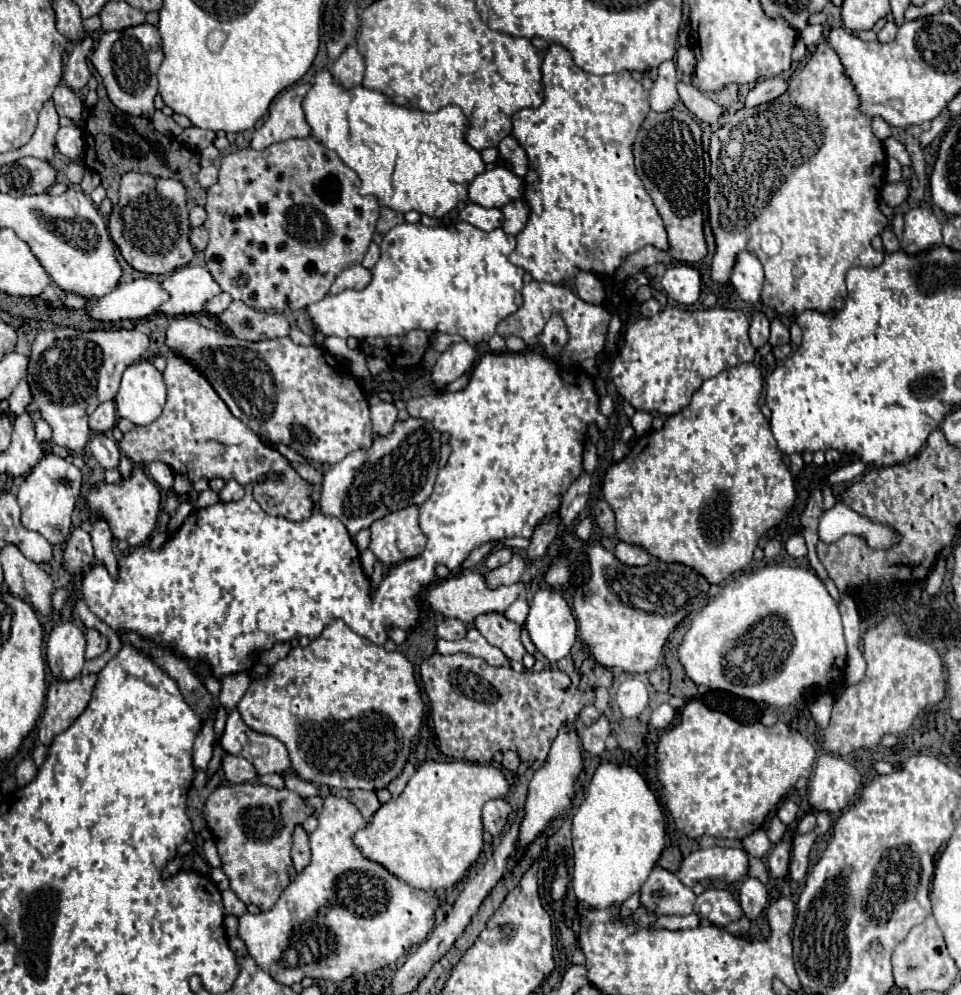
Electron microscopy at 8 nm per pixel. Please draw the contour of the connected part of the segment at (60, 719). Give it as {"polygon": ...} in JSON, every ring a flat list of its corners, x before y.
{"polygon":[[96,674,78,676,74,680,58,680,48,688,46,710,40,722,40,742,50,746,54,736,64,732,88,706]]}

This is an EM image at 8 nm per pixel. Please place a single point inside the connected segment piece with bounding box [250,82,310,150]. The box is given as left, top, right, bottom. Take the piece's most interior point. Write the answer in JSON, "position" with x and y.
{"position":[286,120]}

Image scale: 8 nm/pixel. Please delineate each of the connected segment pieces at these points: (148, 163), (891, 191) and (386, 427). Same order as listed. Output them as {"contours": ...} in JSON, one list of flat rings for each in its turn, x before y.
{"contours":[[[100,84,100,88,98,88,98,104,90,110,90,116,88,116,88,120,86,120,84,138,86,138,84,164,86,164,90,170,94,170,94,172,100,174,102,184,104,184,104,188,106,188,108,198,112,200,112,204,116,204,116,200,118,200,120,176,122,176,124,172,130,172,130,170,142,172,142,174,160,176,160,178,180,180,180,182,186,186,186,190,188,190,188,202,192,202,192,204,204,204,204,202,206,202,206,190,200,188,200,184,196,184,196,164,192,164,192,162,194,162,194,160,192,160,194,154,192,154,188,148,184,148,180,142,176,142,172,136,160,134,160,132,152,126,150,120,146,120,146,118,142,118,142,116,130,118,128,114,120,112,120,110,108,100,106,90,102,88,102,84]],[[898,182,898,184,886,184,882,190,880,190,880,200,886,202,890,208,898,208,908,196,908,188,906,184]],[[378,402,376,406,370,408,370,418,372,418,374,434,386,436,392,430,392,424,398,420,398,410,394,404]]]}

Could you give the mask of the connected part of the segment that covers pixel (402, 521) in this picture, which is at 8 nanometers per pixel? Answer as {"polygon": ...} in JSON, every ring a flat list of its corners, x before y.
{"polygon":[[408,506,376,520,370,532,370,550,386,566,416,558,426,544,426,536,418,524,418,506]]}

